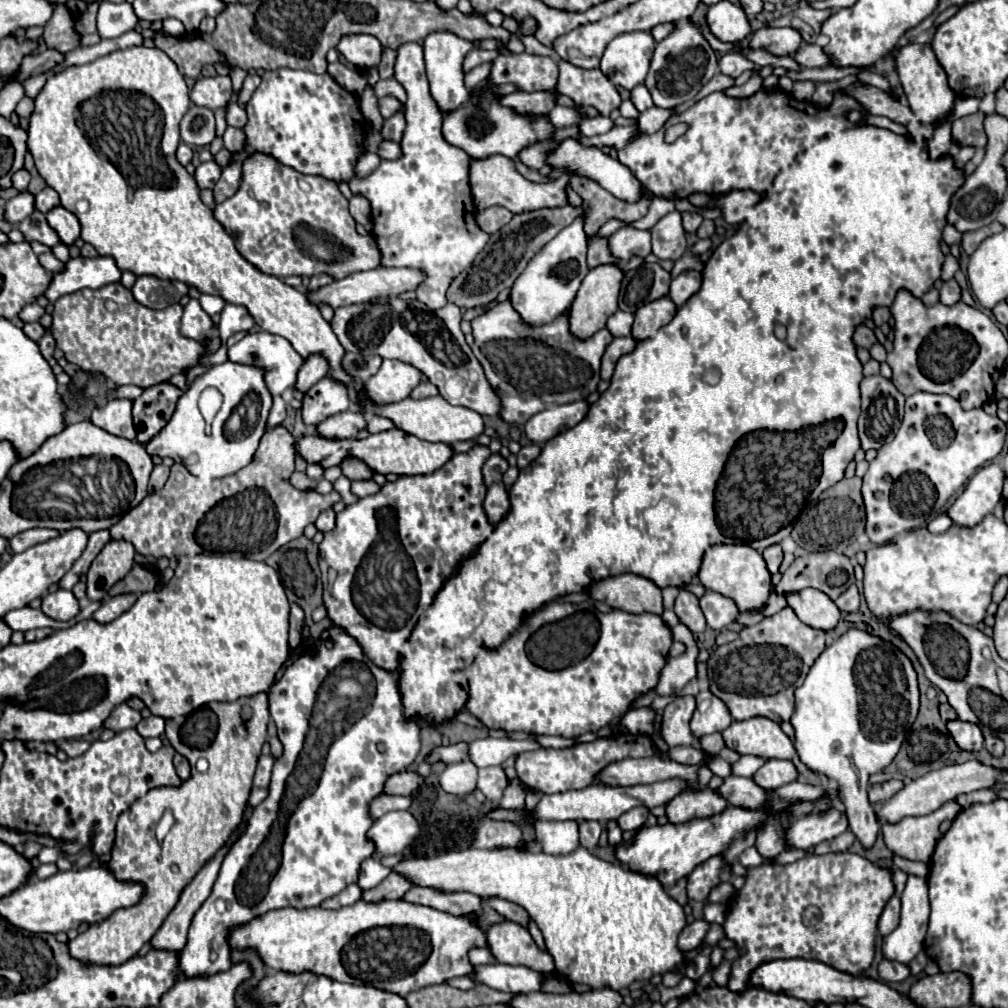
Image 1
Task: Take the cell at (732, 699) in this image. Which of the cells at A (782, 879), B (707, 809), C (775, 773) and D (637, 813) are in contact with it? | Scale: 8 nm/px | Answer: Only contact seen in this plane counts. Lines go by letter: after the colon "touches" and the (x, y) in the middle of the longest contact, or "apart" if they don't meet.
A: apart
B: apart
C: apart
D: apart

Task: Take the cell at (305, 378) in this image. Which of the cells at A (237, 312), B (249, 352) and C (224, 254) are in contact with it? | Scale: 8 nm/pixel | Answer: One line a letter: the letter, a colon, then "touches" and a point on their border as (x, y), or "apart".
A: apart
B: touches (297, 372)
C: touches (324, 358)

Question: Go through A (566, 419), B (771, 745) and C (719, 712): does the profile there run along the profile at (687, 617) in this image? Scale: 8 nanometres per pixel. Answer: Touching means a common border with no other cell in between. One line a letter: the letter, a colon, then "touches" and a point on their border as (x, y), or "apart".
A: apart
B: apart
C: apart

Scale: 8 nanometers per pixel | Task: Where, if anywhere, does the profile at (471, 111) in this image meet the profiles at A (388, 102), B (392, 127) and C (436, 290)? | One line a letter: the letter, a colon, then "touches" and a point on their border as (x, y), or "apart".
A: apart
B: apart
C: touches (451, 143)

